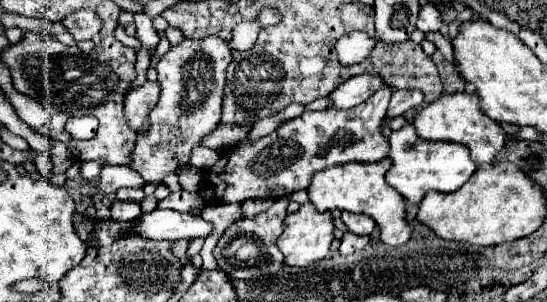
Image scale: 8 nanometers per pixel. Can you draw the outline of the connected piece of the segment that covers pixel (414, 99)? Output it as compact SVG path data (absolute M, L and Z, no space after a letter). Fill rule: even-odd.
M394 90L386 116L388 116L388 118L400 116L400 114L408 112L412 106L422 104L422 98L424 98L424 96L420 94L420 90Z

